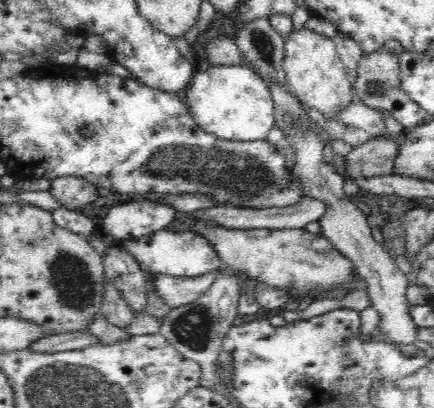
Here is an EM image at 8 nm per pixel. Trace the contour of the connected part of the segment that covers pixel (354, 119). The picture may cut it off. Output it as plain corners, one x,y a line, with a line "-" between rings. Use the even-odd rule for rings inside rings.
357,100
352,101
344,111
336,113
336,117
332,117
332,119
344,123
346,127
364,129
374,138
378,136
388,136
386,125
382,119
382,113

